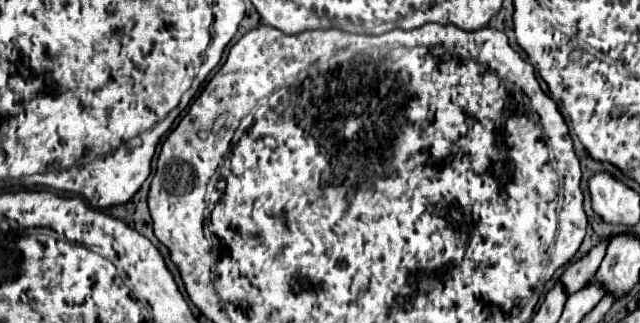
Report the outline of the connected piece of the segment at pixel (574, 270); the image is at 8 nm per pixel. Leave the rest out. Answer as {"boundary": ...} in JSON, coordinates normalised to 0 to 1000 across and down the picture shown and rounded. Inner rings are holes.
{"boundary":[[[947,752],[928,765],[909,808],[900,808],[897,820],[884,827],[884,839],[881,839],[878,864],[875,864],[884,913],[897,913],[906,895],[919,889],[919,876],[928,858],[938,808],[944,802],[944,789],[947,789]]]}

